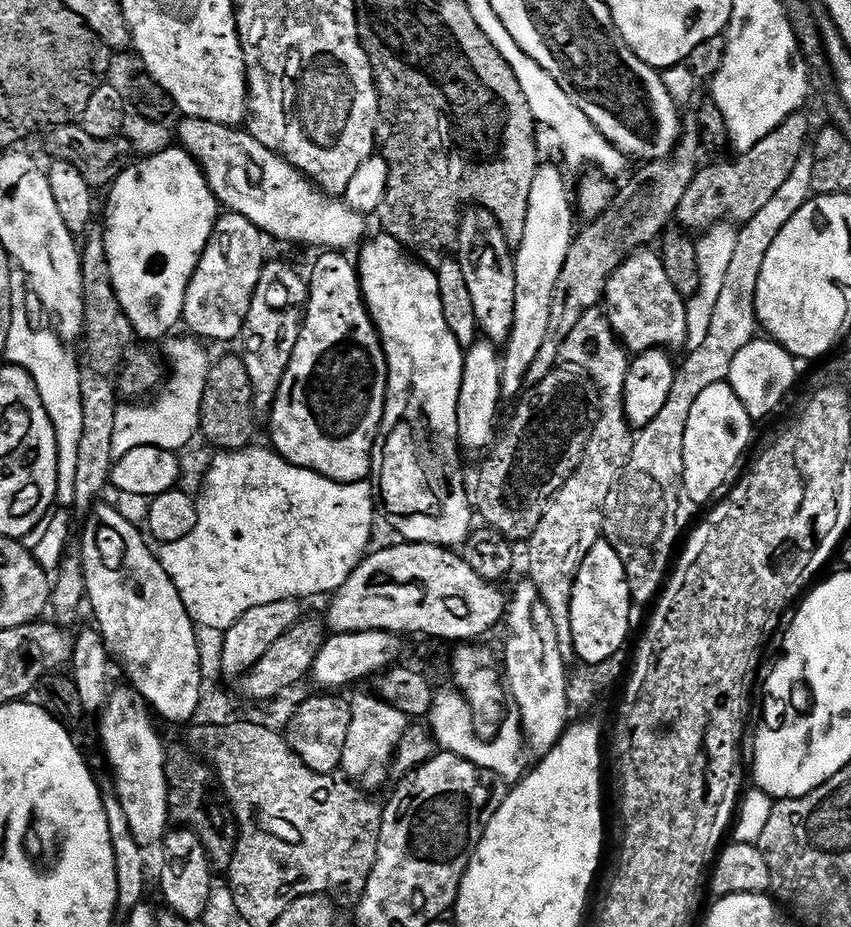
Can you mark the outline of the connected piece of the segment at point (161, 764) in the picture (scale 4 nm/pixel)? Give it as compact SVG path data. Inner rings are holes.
M122 684L109 693L101 718L102 748L115 776L117 803L126 814L131 837L142 850L149 850L163 840L170 818L170 778L164 744L152 724L151 709L131 685Z

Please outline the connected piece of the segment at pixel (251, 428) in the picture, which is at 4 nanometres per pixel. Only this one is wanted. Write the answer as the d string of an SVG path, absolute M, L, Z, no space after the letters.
M239 355L228 356L221 364L217 363L209 374L208 385L205 388L204 401L201 404L200 432L216 450L243 450L253 443L256 436L256 421L258 415L252 400L250 378L246 366Z

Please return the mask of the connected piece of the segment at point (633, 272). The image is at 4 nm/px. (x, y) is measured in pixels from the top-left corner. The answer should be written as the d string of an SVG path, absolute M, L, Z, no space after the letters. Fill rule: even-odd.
M637 250L625 260L624 265L608 279L607 284L603 285L604 300L608 303L606 315L612 325L612 331L616 333L621 344L629 353L635 354L645 352L651 348L672 348L683 349L687 342L687 303L685 297L681 296L675 288L670 277L666 274L661 257L654 251Z

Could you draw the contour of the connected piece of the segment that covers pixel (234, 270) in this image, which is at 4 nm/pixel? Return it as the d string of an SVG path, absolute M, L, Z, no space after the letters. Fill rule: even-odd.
M228 210L224 212L228 218L225 220L222 215L220 218L224 224L218 220L216 225L220 228L220 240L216 244L209 241L212 248L208 245L204 248L208 256L201 254L200 259L204 262L204 268L196 268L200 271L200 276L192 276L196 284L190 282L186 290L184 299L184 319L183 323L188 324L188 328L193 337L201 341L206 340L232 340L234 341L241 335L246 316L250 311L251 300L254 298L255 288L258 286L259 278L256 272L262 274L265 265L260 263L260 248L265 248L264 240L260 240L260 235L264 233L250 218L242 214Z

